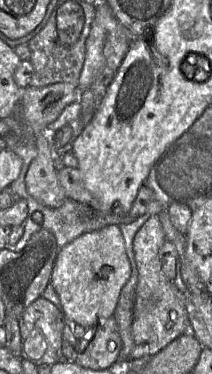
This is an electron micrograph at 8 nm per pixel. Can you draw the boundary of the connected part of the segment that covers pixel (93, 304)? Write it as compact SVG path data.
M119 225L86 232L62 247L56 257L50 284L59 296L67 320L87 328L113 316L121 290L130 277L131 265Z

